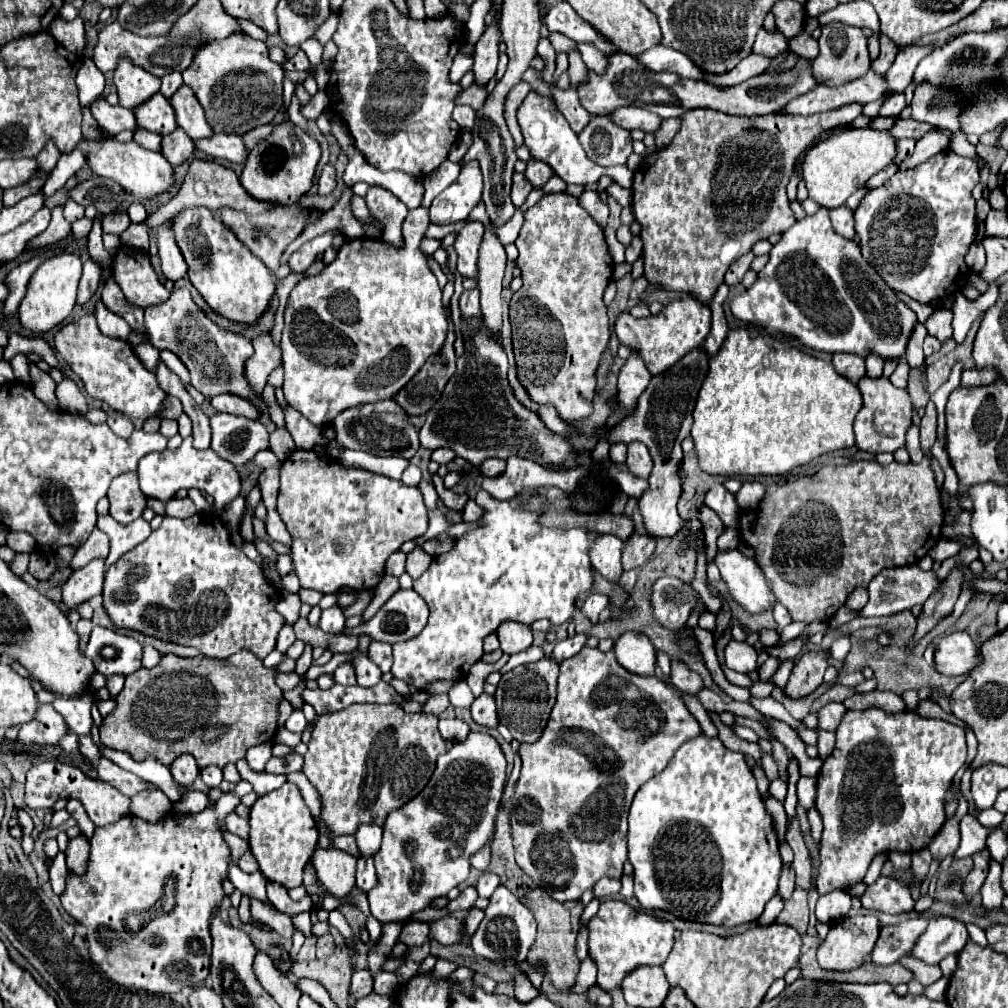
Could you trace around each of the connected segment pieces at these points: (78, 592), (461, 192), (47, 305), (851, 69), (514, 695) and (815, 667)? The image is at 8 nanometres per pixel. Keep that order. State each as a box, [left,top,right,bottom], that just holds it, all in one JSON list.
[[62,558,106,608],[430,160,482,224],[20,254,82,332],[812,24,870,86],[494,658,558,742],[786,650,830,698]]

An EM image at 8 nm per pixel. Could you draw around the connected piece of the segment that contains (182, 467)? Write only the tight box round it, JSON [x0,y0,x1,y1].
[138,434,240,508]

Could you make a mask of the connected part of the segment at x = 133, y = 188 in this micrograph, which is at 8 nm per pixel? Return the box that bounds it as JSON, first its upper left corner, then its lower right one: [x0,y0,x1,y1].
[88,138,176,202]

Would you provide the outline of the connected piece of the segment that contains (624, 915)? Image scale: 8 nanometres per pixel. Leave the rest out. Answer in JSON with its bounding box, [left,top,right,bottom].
[588,900,676,990]

